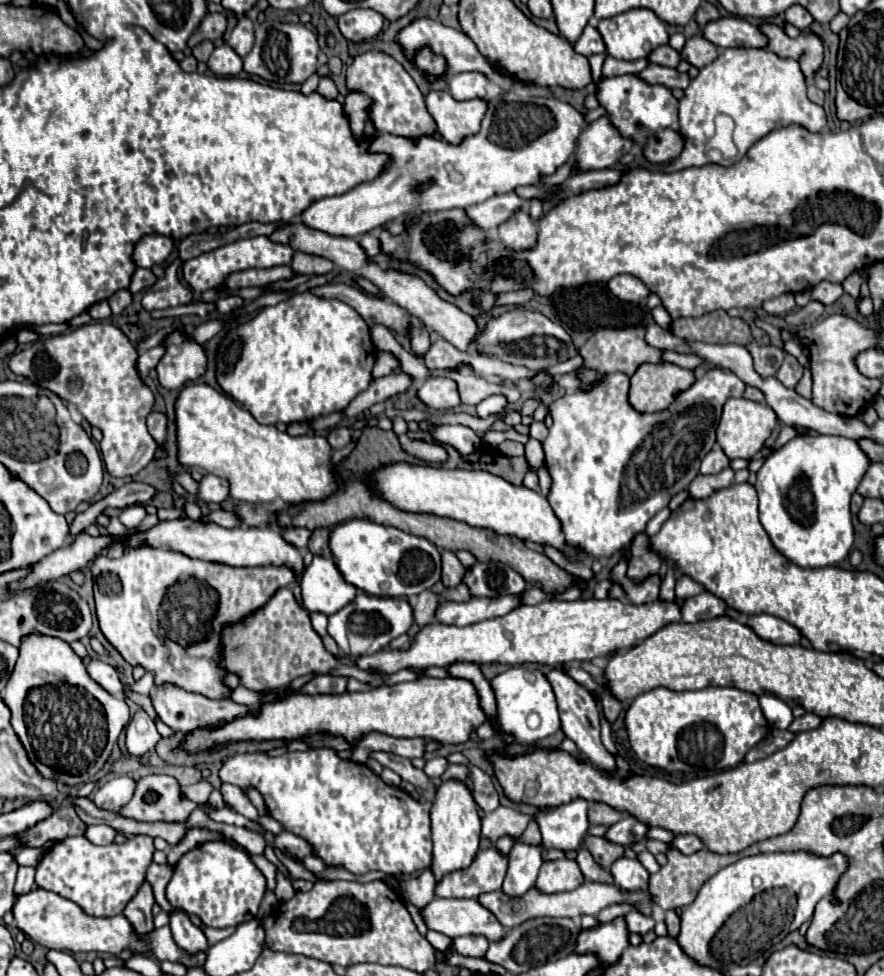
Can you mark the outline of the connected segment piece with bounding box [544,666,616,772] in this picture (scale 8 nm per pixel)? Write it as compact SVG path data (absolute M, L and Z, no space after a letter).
M546 666L544 676L548 678L548 682L552 684L552 690L556 694L556 702L558 702L558 712L560 712L564 734L578 746L578 750L582 754L586 754L592 760L594 766L598 766L604 772L614 772L616 770L616 762L614 762L612 754L600 742L600 710L598 710L596 700L592 698L592 694L584 686L574 682L566 672L562 672L556 666Z

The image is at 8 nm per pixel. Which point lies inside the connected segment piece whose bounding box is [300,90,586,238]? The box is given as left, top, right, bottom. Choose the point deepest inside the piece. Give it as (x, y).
(520, 141)

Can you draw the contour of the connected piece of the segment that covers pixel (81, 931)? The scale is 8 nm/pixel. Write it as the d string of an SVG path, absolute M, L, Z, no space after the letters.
M32 888L28 894L20 894L14 900L12 906L16 926L28 934L32 942L38 942L46 948L56 950L72 950L72 952L108 952L118 956L124 948L132 948L136 940L132 940L132 924L118 914L118 916L88 916L76 902L56 894L48 892L44 888Z

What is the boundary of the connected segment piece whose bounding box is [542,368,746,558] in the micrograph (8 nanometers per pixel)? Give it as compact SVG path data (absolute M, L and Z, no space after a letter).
M710 368L688 390L680 392L676 400L662 412L640 414L628 404L630 378L622 372L604 374L600 384L592 388L570 390L562 398L550 404L550 416L554 424L550 434L542 442L546 454L546 468L552 476L552 490L548 502L562 524L566 544L582 550L590 558L614 556L624 546L628 548L638 532L644 532L646 522L664 506L670 498L688 488L698 476L702 458L716 444L716 424L722 416L722 404L730 396L742 396L746 384L730 370Z

